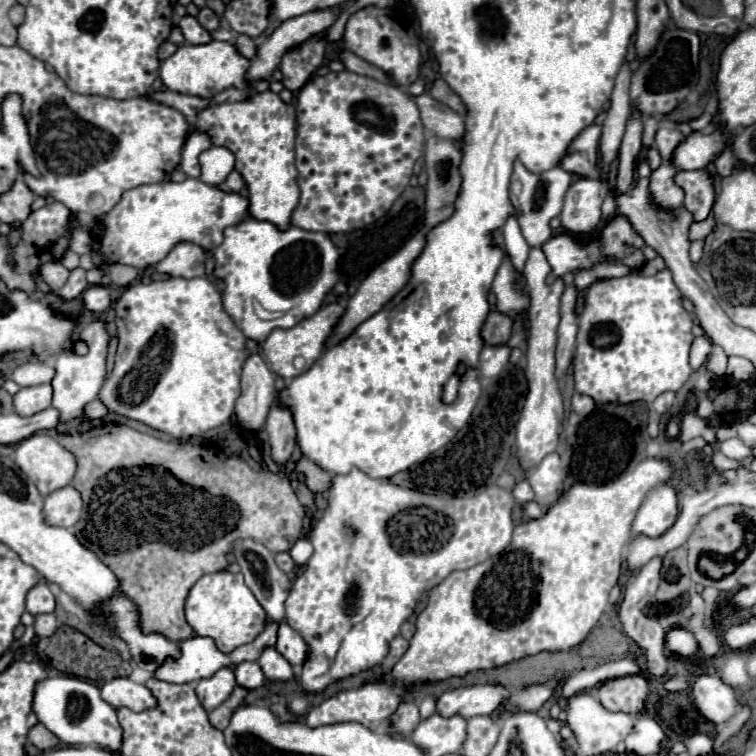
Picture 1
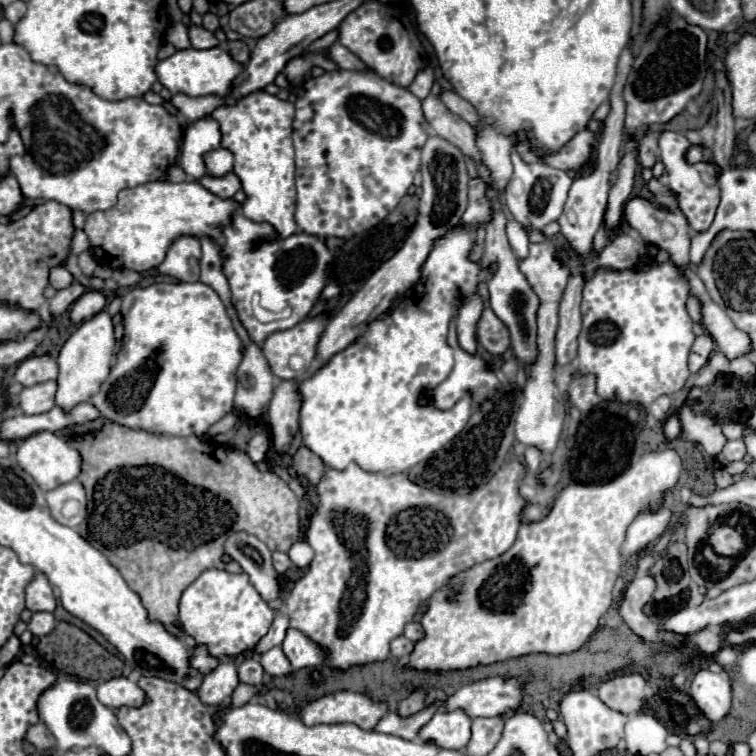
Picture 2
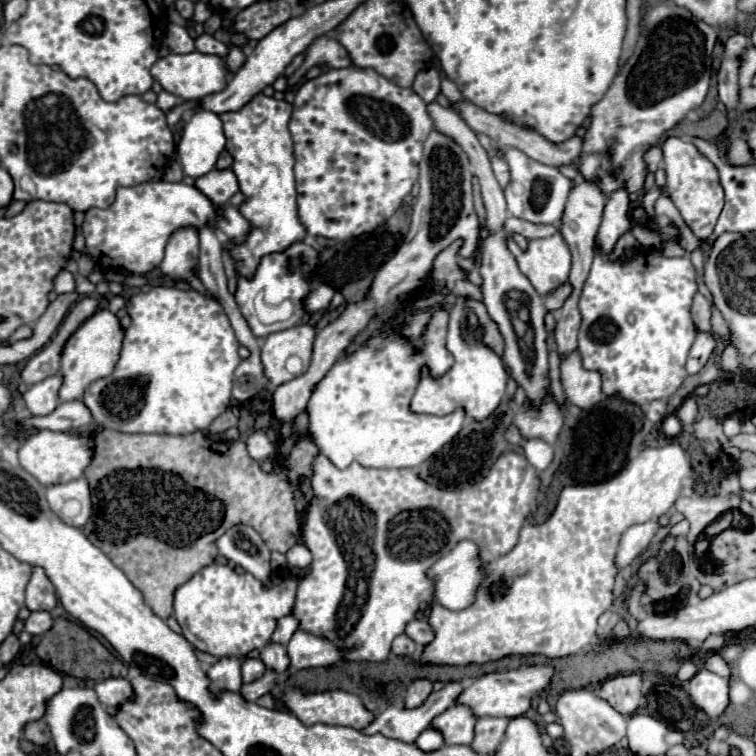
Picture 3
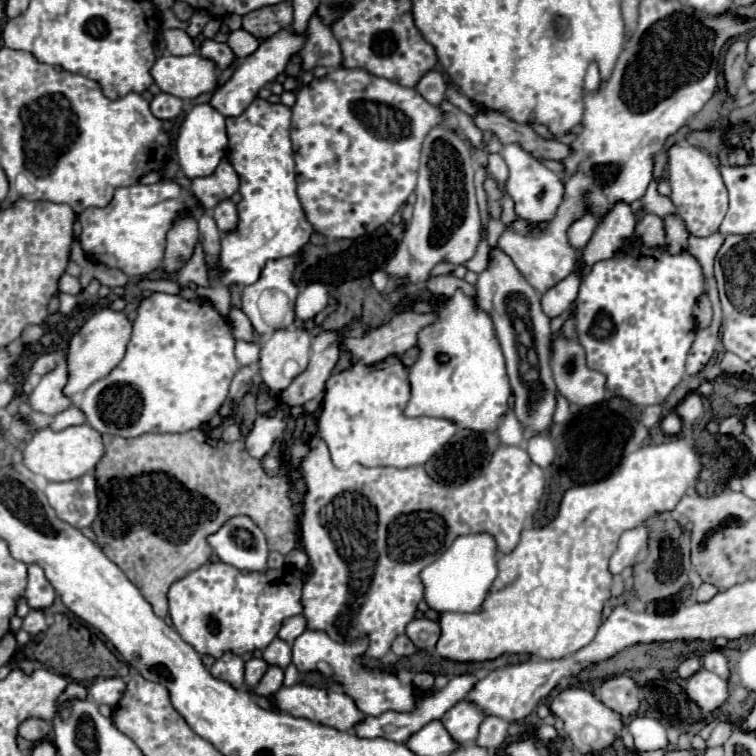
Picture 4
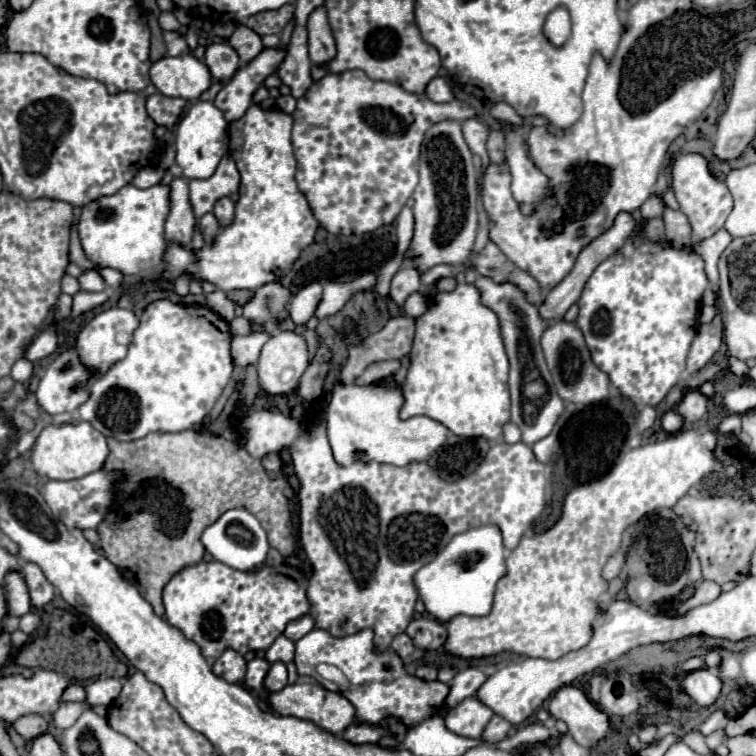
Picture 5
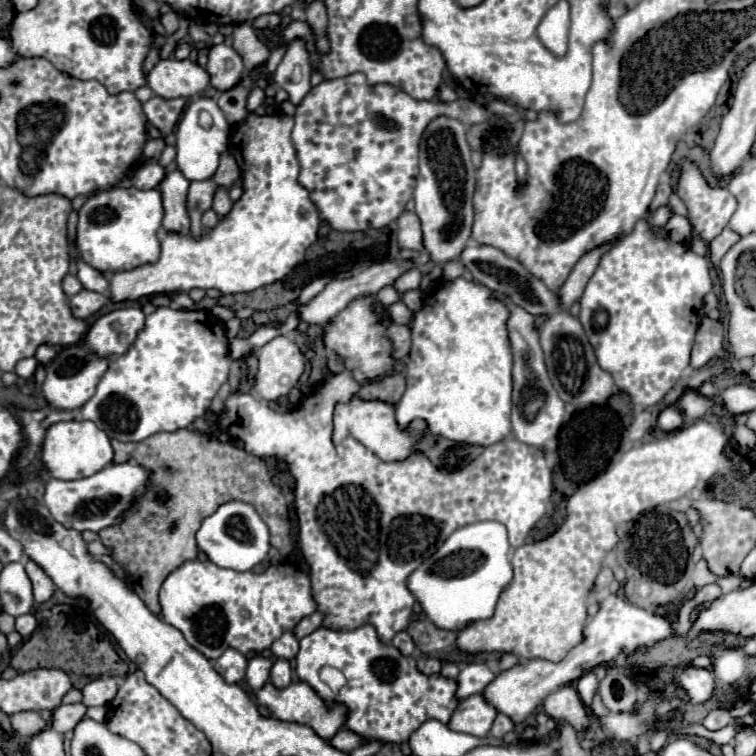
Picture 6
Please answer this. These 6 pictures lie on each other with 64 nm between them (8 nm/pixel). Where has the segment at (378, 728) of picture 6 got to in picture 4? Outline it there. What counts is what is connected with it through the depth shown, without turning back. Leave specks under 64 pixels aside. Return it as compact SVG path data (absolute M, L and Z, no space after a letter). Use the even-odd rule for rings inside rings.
M306 630L292 644L292 664L300 672L310 672L316 668L318 662L326 662L338 676L338 684L344 688L346 694L354 698L354 702L366 716L378 716L386 710L396 710L396 712L414 710L418 698L412 694L412 686L404 686L394 674L372 670L366 662L362 662L360 658L366 648L368 648L368 638L360 638L358 642L340 644L340 642L334 642L326 632Z

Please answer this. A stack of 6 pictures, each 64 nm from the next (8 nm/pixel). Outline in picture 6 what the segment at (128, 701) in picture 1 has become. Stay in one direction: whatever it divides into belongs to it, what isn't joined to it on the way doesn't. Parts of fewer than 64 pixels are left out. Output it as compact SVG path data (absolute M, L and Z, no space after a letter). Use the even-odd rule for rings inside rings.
M96 678L82 688L84 694L82 702L86 706L106 706L112 702L116 692L118 692L118 684L114 678Z

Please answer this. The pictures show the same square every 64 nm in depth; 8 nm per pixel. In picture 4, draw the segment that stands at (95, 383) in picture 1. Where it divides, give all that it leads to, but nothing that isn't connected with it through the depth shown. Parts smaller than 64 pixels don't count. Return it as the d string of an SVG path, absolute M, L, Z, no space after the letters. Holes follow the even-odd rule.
M102 308L94 312L68 342L66 348L68 384L62 390L64 396L70 398L76 392L84 392L92 382L108 376L112 368L124 358L124 348L128 344L130 332L132 332L132 324L122 312L114 312L112 308Z

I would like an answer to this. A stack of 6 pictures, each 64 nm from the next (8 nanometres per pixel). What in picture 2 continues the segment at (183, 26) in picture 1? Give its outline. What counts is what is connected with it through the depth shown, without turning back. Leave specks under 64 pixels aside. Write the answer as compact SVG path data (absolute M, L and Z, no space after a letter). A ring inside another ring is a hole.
M196 24L188 26L188 38L194 48L214 48L220 44L212 32L208 32L206 28L196 26Z

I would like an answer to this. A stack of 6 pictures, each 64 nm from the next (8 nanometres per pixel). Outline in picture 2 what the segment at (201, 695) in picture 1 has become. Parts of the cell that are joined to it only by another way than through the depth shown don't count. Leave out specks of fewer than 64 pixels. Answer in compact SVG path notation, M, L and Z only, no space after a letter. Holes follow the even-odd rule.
M230 660L220 662L220 666L202 678L202 684L198 688L198 696L206 706L218 706L226 698L232 696L234 688L238 686L238 672L236 666Z

